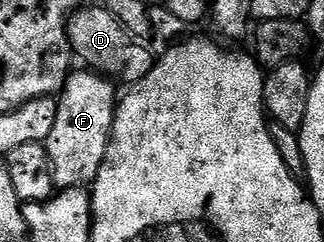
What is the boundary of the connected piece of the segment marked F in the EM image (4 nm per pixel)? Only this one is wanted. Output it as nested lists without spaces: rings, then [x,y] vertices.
[[[93,70],[78,71],[71,71],[57,97],[56,123],[52,126],[52,134],[48,134],[44,141],[52,162],[55,185],[62,190],[93,185],[108,154],[110,135],[120,103],[119,89],[111,79]]]

